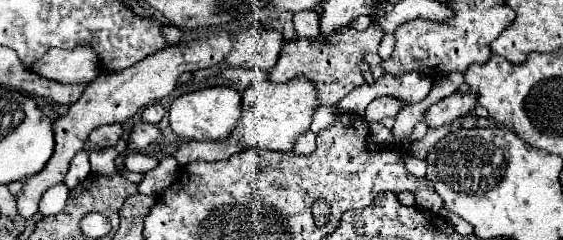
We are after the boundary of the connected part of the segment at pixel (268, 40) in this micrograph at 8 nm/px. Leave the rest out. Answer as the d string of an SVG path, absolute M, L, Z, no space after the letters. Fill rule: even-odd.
M249 27L237 33L233 51L225 57L231 67L259 67L273 69L283 47L283 35L273 29Z

